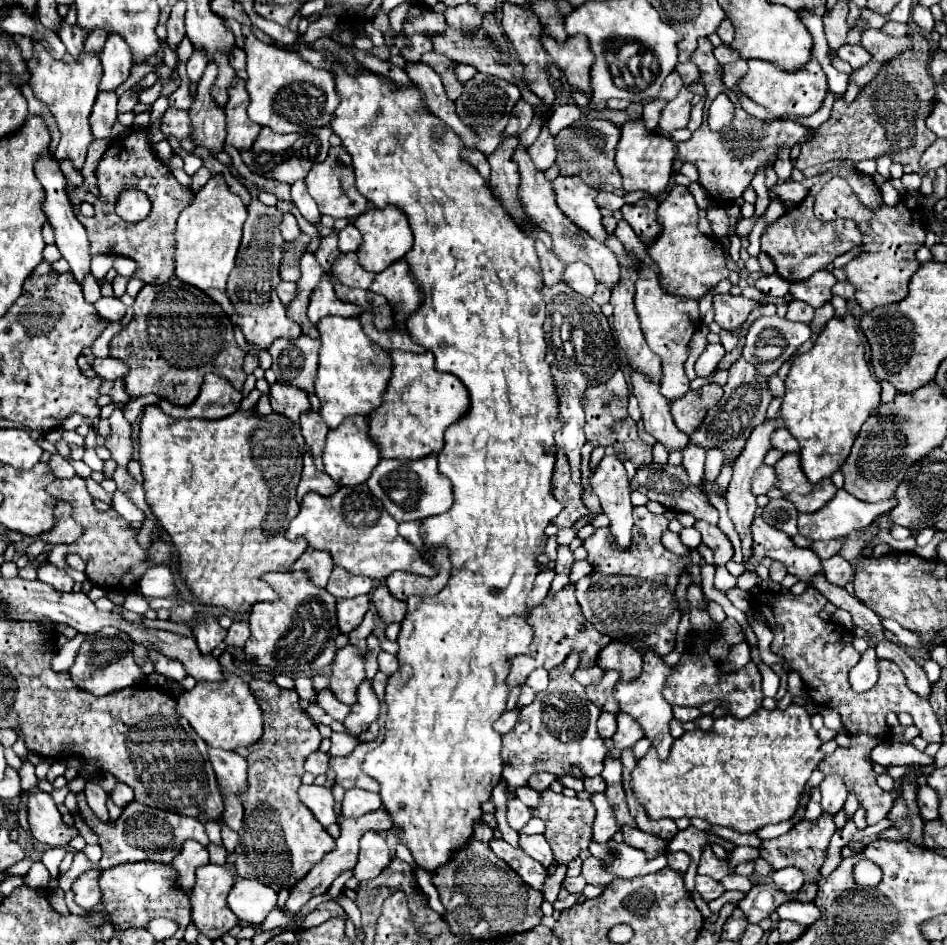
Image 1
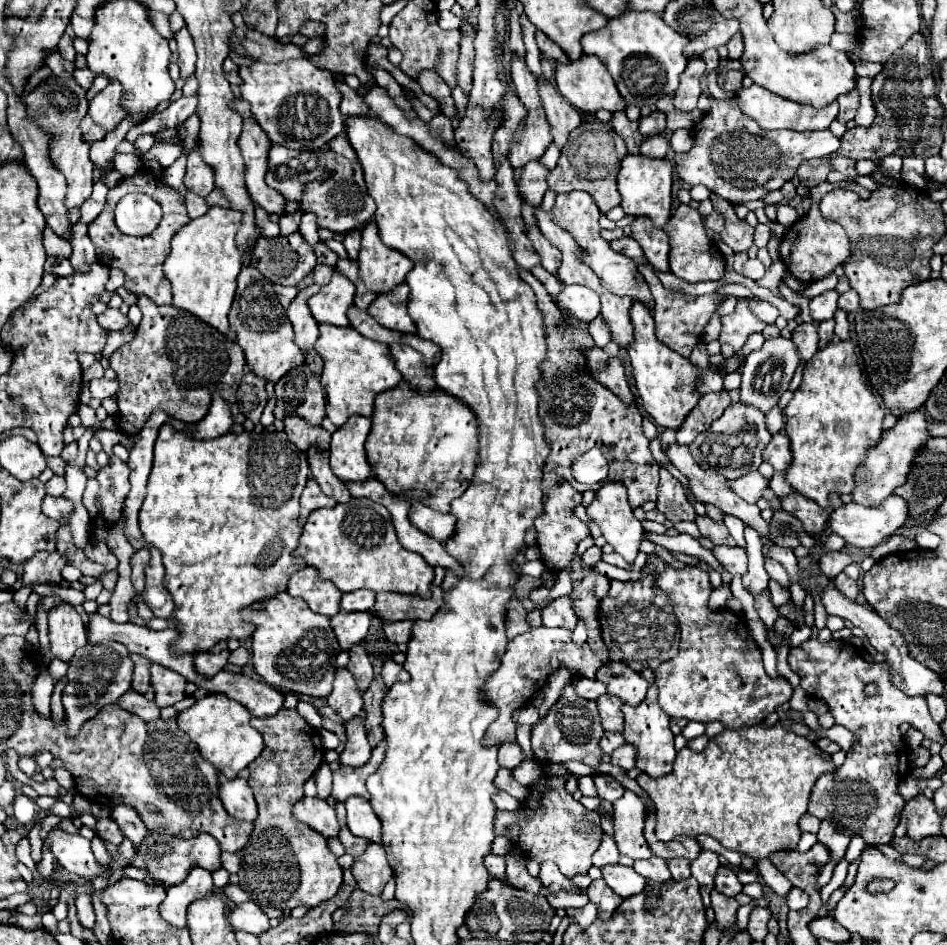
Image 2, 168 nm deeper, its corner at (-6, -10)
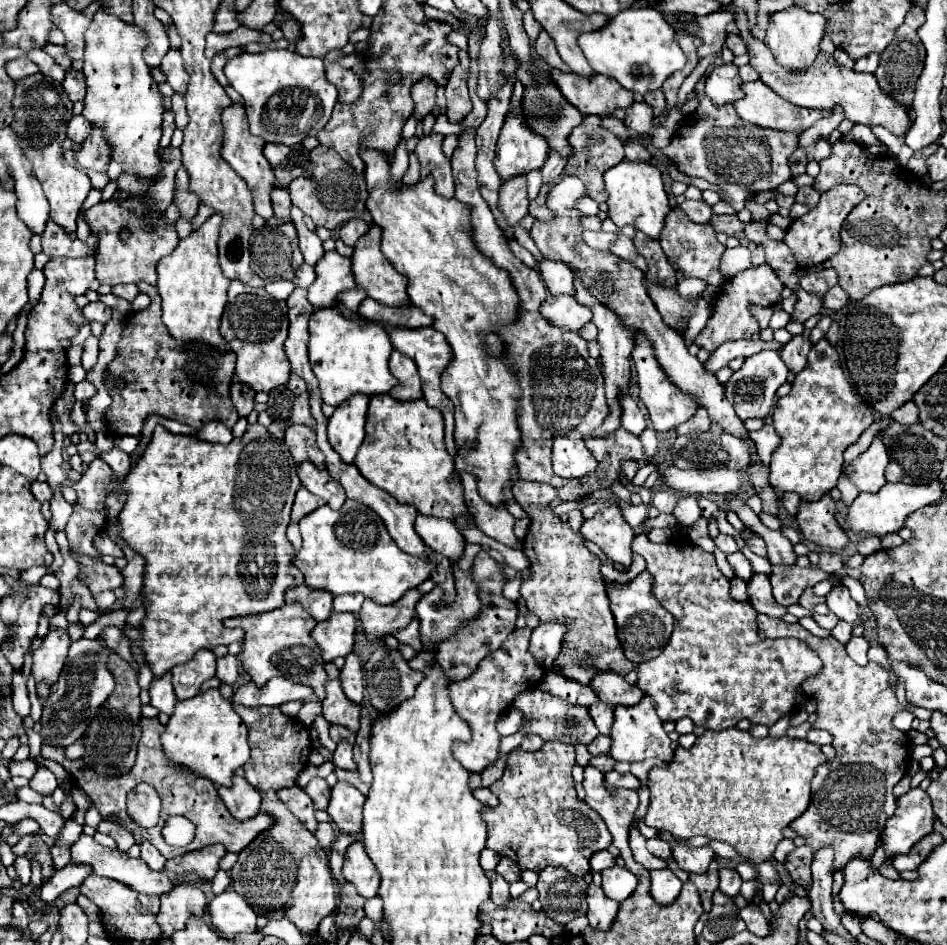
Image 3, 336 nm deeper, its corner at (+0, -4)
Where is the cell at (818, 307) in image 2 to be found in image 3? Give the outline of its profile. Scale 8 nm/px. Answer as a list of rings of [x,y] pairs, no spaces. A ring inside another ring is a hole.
[[[804,289],[796,291],[796,295],[798,295],[798,303],[796,303],[796,307],[794,307],[792,321],[796,321],[796,323],[804,323],[806,319],[810,319],[810,317],[814,317],[814,315],[820,313],[820,309],[822,309],[822,301],[820,301],[818,297],[806,293]]]

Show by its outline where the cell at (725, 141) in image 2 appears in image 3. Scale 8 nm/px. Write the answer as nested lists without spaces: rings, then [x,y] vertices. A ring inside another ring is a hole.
[[[704,79],[698,81],[696,93],[700,97],[700,105],[694,113],[686,115],[678,131],[674,133],[670,145],[664,153],[676,163],[680,171],[690,177],[702,177],[708,183],[714,183],[722,189],[722,199],[734,209],[744,209],[744,201],[760,191],[776,189],[784,181],[790,179],[788,159],[792,151],[798,147],[800,133],[772,131],[758,125],[744,123],[732,105],[714,107],[712,101],[702,91]]]

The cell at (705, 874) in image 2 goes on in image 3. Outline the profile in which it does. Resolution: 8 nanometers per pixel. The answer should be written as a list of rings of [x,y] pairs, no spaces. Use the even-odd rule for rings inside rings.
[[[712,861],[706,873],[702,873],[702,875],[690,875],[690,881],[698,887],[704,911],[708,913],[710,907],[712,907],[712,895],[718,889],[718,865]]]

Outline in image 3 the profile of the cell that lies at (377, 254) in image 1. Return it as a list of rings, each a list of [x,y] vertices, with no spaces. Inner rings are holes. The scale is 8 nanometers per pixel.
[[[372,227],[364,237],[358,239],[354,245],[354,255],[352,255],[352,271],[356,277],[356,283],[368,293],[368,297],[376,299],[378,303],[384,303],[388,307],[408,307],[412,305],[406,293],[406,279],[388,263],[386,255],[380,251],[380,227]]]

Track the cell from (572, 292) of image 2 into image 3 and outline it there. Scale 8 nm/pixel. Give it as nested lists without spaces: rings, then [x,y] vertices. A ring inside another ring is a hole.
[[[548,295],[540,307],[540,315],[564,331],[580,331],[592,319],[592,311],[568,295]]]

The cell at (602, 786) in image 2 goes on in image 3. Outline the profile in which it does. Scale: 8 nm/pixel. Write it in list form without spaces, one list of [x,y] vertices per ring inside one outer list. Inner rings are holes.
[[[610,771],[606,773],[606,785],[610,787],[626,787],[626,789],[638,790],[641,787],[640,781],[632,773],[618,773]]]

